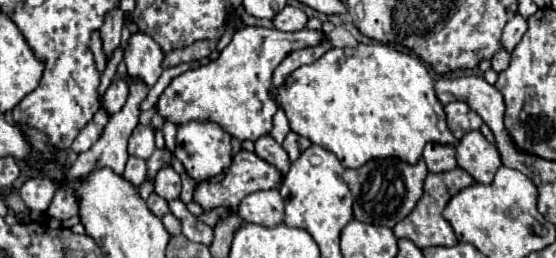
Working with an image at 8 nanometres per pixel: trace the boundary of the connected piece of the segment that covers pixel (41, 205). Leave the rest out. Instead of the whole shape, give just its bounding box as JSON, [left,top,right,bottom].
[19,177,57,217]

